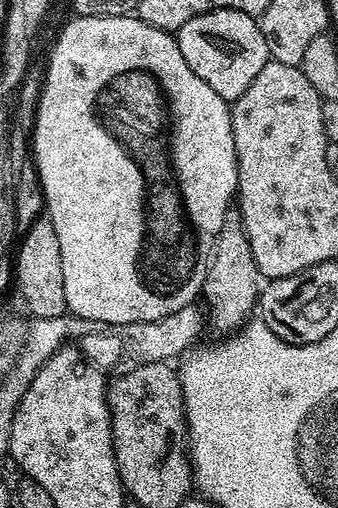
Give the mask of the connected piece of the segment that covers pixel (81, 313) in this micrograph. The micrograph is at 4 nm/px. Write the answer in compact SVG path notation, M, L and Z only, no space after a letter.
M75 16L72 19L68 26L66 23L59 30L53 43L53 49L50 51L47 77L43 84L43 92L39 95L39 108L35 116L35 128L33 131L33 157L35 169L39 172L39 183L43 186L45 214L46 217L51 219L53 228L57 228L57 241L61 243L61 273L65 276L67 308L72 315L85 320L101 320L105 326L133 324L134 321L161 320L162 317L169 316L170 313L177 312L178 309L194 303L200 297L203 281L207 278L207 265L217 240L217 232L221 232L221 224L225 220L228 210L232 209L233 199L239 189L239 173L237 172L233 128L231 127L231 108L224 98L217 96L217 92L213 92L213 88L209 88L209 84L205 84L205 80L201 80L201 76L197 76L197 72L193 72L193 68L189 68L189 64L185 64L185 56L181 56L181 48L174 33L153 28L141 21L138 16L116 16L113 18Z

